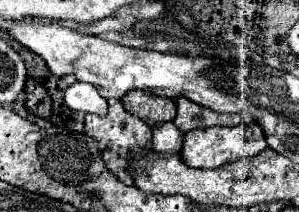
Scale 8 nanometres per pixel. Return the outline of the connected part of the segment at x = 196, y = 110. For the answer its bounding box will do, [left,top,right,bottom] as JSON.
[174,98,242,132]

